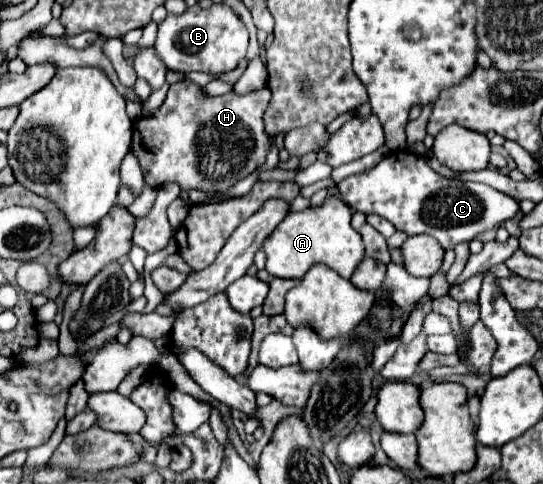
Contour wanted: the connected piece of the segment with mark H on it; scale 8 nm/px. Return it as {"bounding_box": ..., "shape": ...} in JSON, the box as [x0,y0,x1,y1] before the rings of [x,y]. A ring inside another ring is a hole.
{"bounding_box":[129,78,269,190],"shape":[[[183,78],[171,84],[163,104],[157,110],[141,112],[141,118],[133,122],[133,140],[129,152],[139,160],[145,182],[153,188],[177,182],[181,188],[225,190],[265,164],[269,138],[263,132],[263,112],[267,110],[269,100],[269,88],[259,88],[243,96],[237,92],[229,92],[225,96],[205,96],[201,86],[189,78]]]}

